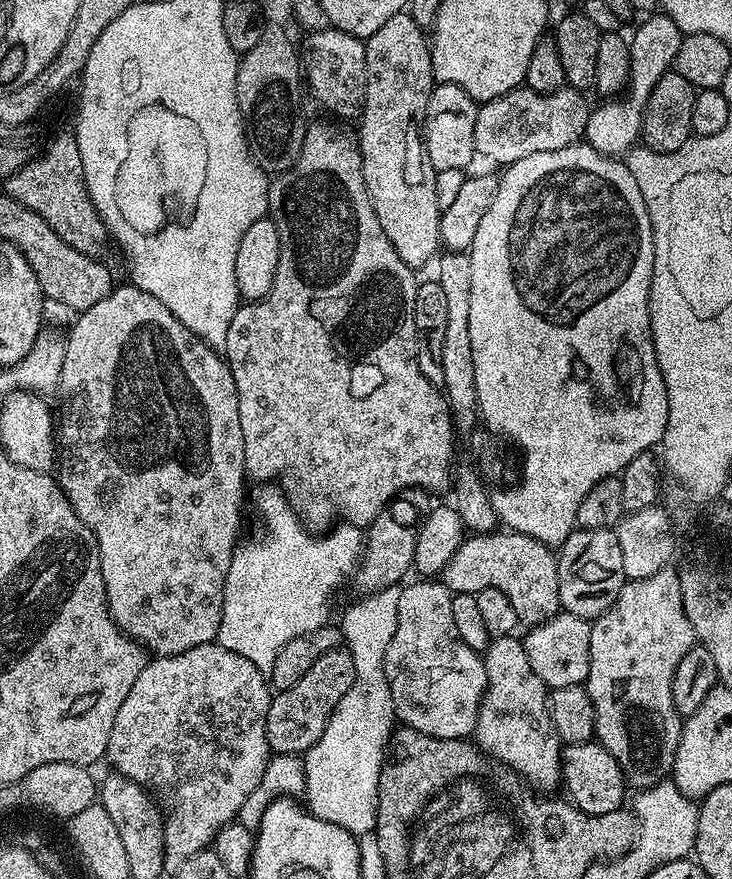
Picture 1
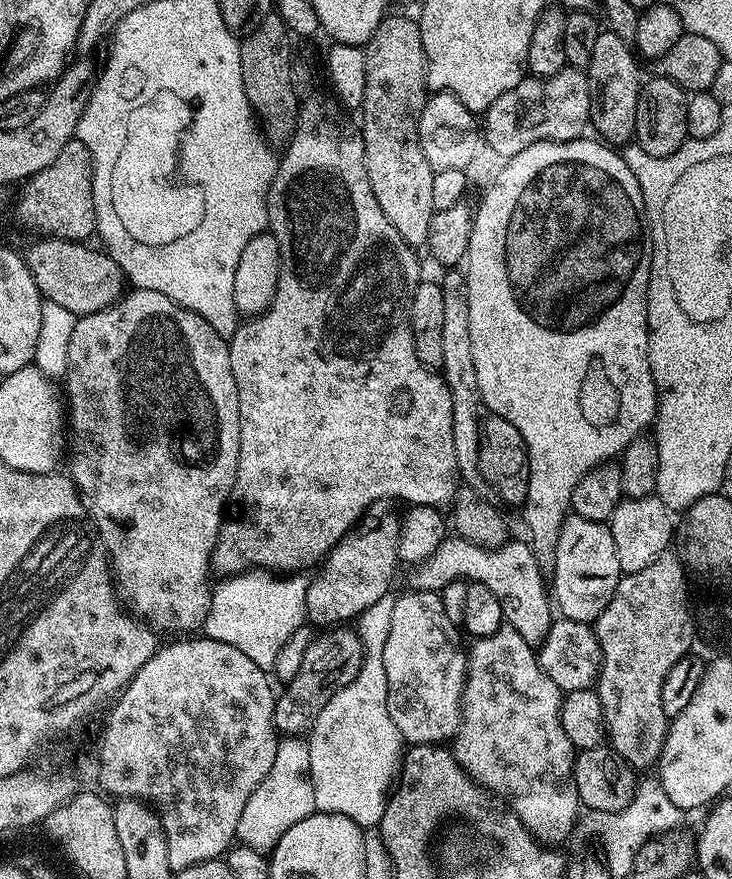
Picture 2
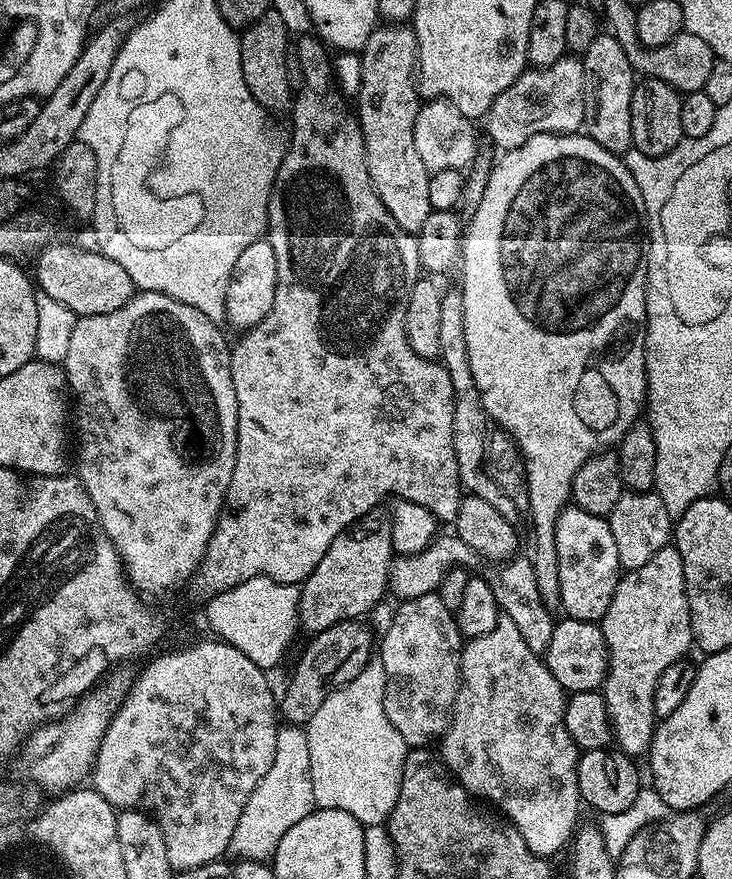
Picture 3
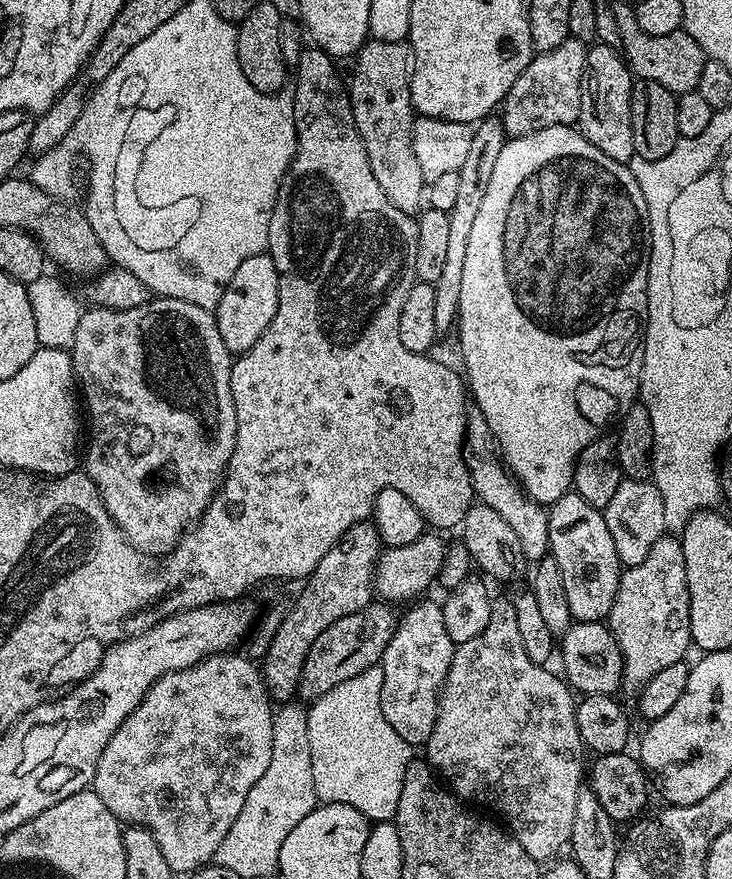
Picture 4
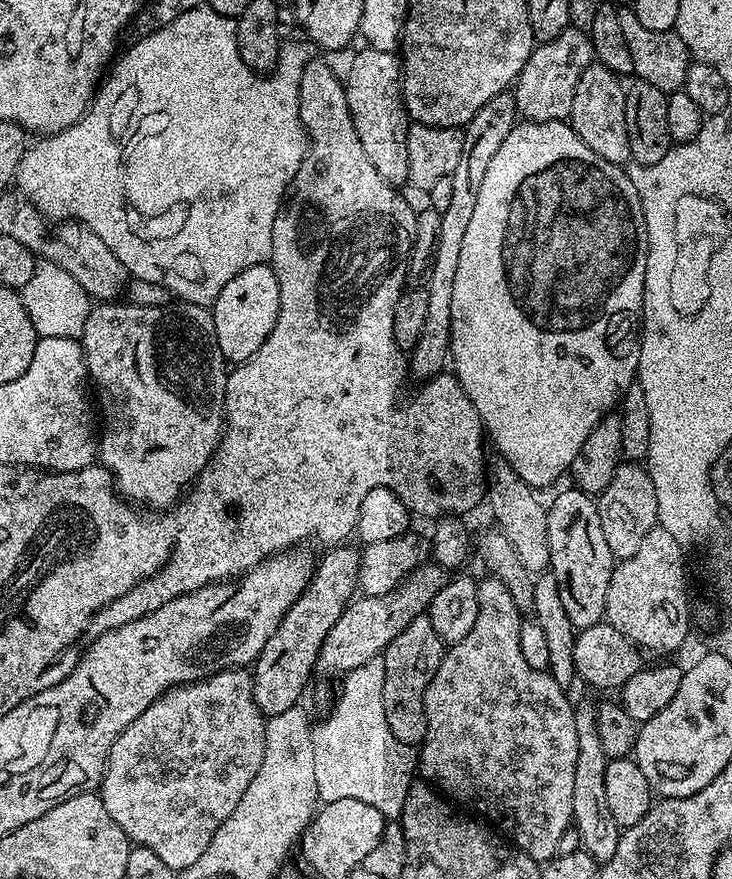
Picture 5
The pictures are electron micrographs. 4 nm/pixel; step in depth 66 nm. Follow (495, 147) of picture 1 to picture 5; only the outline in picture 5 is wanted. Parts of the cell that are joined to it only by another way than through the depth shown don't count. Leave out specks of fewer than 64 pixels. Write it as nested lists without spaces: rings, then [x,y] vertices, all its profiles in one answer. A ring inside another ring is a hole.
[[[569,26],[550,42],[536,44],[514,85],[517,113],[525,121],[567,121],[572,115],[578,78],[582,78],[582,70],[593,60],[591,38],[583,28]]]

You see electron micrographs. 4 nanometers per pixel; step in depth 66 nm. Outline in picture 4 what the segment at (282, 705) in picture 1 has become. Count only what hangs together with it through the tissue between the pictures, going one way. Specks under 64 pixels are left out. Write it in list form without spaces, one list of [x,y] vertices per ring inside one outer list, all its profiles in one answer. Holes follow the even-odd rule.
[[[384,602],[367,604],[354,614],[346,614],[346,618],[338,618],[334,626],[326,626],[326,630],[314,638],[314,646],[310,646],[310,654],[306,654],[306,662],[302,666],[298,689],[301,701],[314,701],[338,682],[345,682],[367,668],[379,665],[398,623],[397,613],[392,613],[388,608],[391,607]]]

